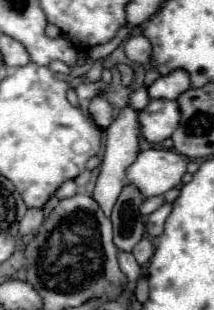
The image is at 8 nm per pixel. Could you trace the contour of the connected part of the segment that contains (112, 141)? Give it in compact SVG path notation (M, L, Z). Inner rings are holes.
M129 105L119 113L119 117L109 125L107 129L107 147L105 147L105 157L103 157L103 165L101 165L101 173L93 191L93 199L97 199L97 203L101 203L101 209L105 211L105 215L111 215L111 209L115 205L115 201L121 195L121 189L125 185L125 169L129 167L129 163L133 163L133 159L139 153L139 127L137 127L137 111L131 109Z

